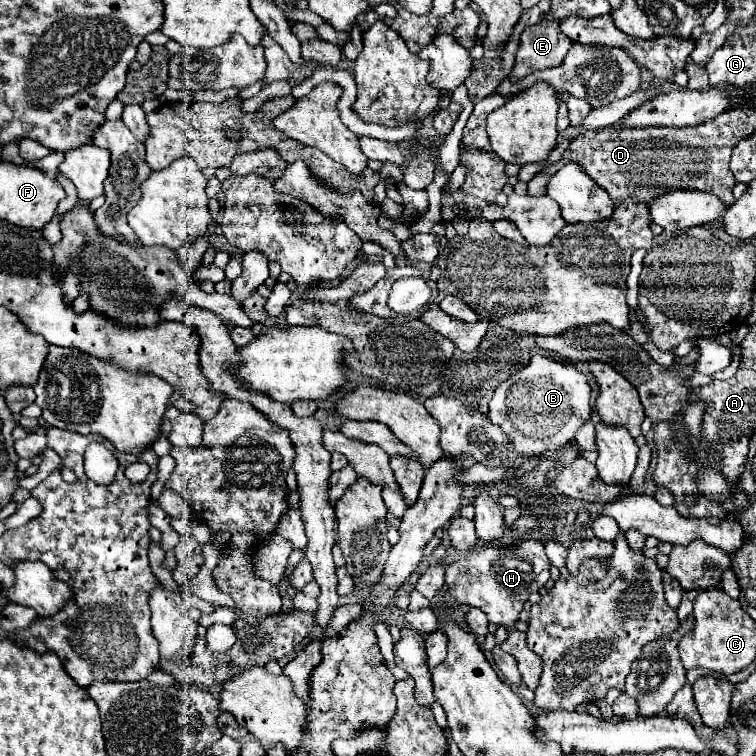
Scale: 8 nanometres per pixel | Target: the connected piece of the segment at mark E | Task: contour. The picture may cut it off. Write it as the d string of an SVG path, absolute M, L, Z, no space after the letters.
M542 20L536 26L530 26L520 36L520 48L516 54L516 64L510 74L512 82L522 80L534 70L560 66L568 54L572 40L560 32L556 20Z

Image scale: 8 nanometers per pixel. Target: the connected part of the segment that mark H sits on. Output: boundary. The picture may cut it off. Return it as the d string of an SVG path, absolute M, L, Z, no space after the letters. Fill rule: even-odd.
M518 540L514 544L484 544L460 562L452 562L446 566L446 584L454 602L470 604L480 608L488 620L496 626L504 626L508 630L516 628L518 616L524 610L524 604L530 592L544 588L550 578L550 560L544 552L542 540ZM506 554L516 554L524 558L508 558Z

